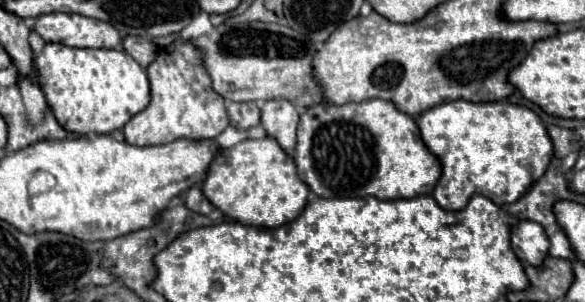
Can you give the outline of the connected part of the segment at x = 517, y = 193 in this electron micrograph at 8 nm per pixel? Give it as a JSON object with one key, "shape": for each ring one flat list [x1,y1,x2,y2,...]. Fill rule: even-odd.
{"shape":[[449,101,441,103,417,119,421,137,425,145,439,157,443,165,443,175,435,187,435,201,447,211,461,211,473,195,483,195,495,205,515,203,545,171,553,159,553,141,541,121,541,117,523,105,511,103,471,103,471,101]]}

